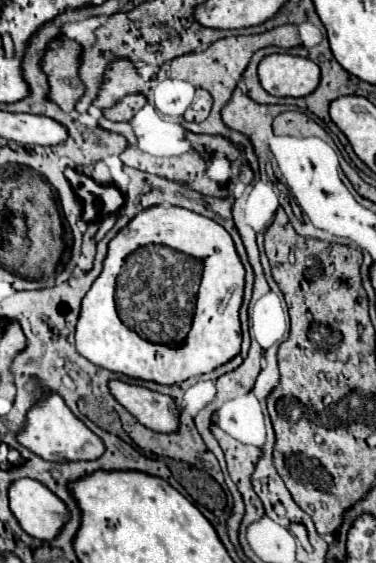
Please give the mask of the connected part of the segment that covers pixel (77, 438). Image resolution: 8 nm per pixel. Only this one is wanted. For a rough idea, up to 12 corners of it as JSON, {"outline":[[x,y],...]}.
{"outline":[[58,394],[26,416],[18,442],[50,462],[96,460],[104,442]]}

